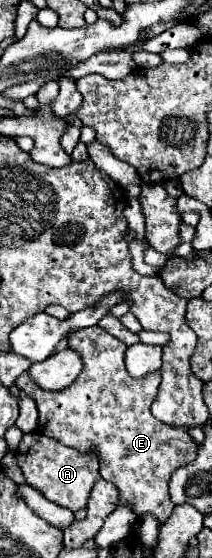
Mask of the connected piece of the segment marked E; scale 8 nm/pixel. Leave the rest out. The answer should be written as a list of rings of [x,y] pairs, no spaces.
[[[100,326],[82,328],[70,336],[70,348],[78,350],[84,368],[74,384],[60,392],[46,392],[36,386],[30,374],[22,374],[16,386],[38,404],[38,426],[42,434],[78,452],[98,452],[100,476],[120,490],[120,504],[130,502],[138,514],[152,512],[166,522],[174,510],[168,494],[172,472],[196,458],[196,444],[184,428],[156,420],[150,406],[158,394],[160,372],[132,378],[124,368],[124,344]]]

